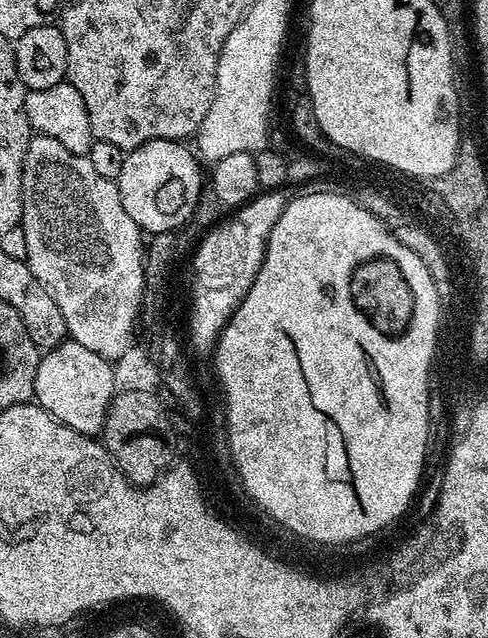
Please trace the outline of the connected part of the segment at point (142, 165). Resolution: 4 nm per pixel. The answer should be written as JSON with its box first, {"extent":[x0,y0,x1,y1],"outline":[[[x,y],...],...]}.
{"extent":[116,140,204,233],"outline":[[[150,140],[139,148],[131,148],[126,152],[124,170],[120,170],[120,178],[116,183],[120,190],[120,202],[124,202],[124,210],[128,210],[132,222],[136,222],[136,226],[141,228],[143,233],[173,233],[181,229],[186,219],[194,212],[198,195],[204,187],[204,172],[202,176],[201,170],[198,169],[199,157],[191,149],[190,153],[186,146],[185,143],[176,140]]]}

